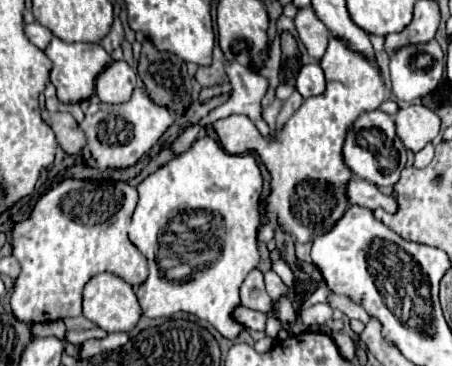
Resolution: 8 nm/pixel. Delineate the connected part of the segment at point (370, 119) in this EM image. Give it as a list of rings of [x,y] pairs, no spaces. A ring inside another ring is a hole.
[[[371,110],[363,112],[355,124],[347,130],[345,144],[343,144],[343,162],[351,170],[353,176],[367,180],[379,188],[383,186],[393,186],[399,180],[401,170],[405,168],[405,160],[401,154],[401,144],[397,144],[397,134],[395,134],[395,124],[393,118],[381,110]],[[389,150],[393,150],[393,158],[389,162]],[[395,152],[399,156],[395,158]]]

